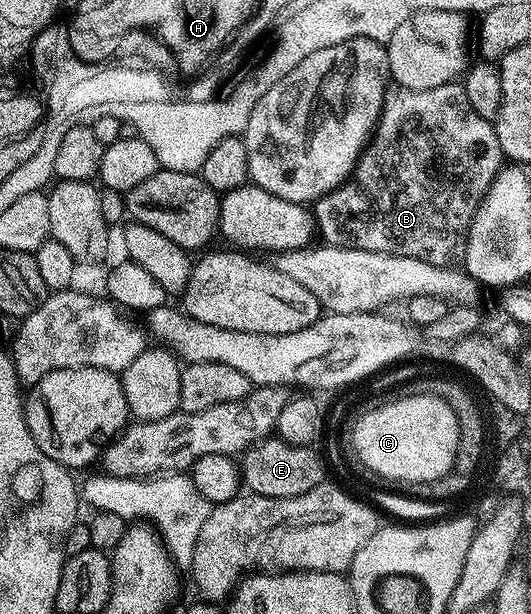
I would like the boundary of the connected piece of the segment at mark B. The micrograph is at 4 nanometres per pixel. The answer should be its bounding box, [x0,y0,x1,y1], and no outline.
[312,81,504,267]

